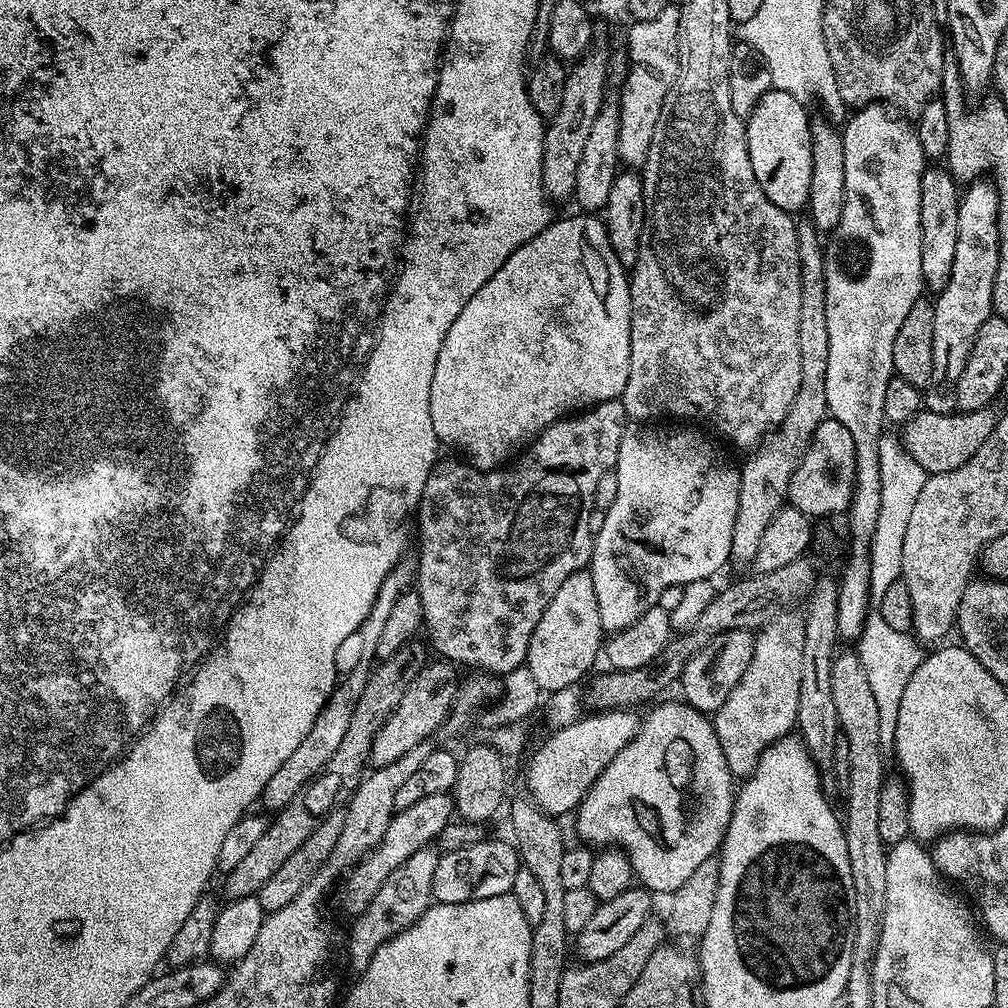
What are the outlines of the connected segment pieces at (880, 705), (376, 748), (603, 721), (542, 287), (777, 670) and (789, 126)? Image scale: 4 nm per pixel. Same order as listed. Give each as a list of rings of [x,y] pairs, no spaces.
[[[869,609],[863,632],[856,642],[856,653],[862,662],[866,678],[869,679],[870,690],[876,701],[878,718],[881,723],[895,722],[901,705],[902,693],[913,672],[921,664],[924,650],[921,643],[907,632],[896,631],[882,619],[879,609]]]
[[[436,658],[425,664],[422,670],[418,670],[418,674],[414,674],[410,686],[406,686],[406,694],[402,694],[402,702],[398,702],[398,706],[376,735],[376,744],[372,747],[370,757],[372,768],[390,766],[390,762],[402,758],[406,750],[414,750],[414,746],[435,737],[435,732],[439,733],[443,729],[452,712],[456,695],[460,693],[461,677],[456,676],[455,671],[457,669],[449,661]]]
[[[600,710],[596,716],[581,715],[579,720],[552,730],[528,764],[528,792],[533,804],[557,818],[575,813],[590,786],[610,766],[610,762],[629,744],[640,728],[641,717],[632,710]]]
[[[596,214],[576,215],[580,216],[568,216],[565,220],[553,219],[533,240],[526,242],[526,246],[514,250],[514,254],[510,254],[510,258],[502,262],[498,274],[494,274],[494,278],[490,278],[486,286],[482,286],[478,294],[474,294],[474,298],[470,298],[470,302],[462,306],[462,314],[454,318],[454,326],[450,326],[442,342],[442,350],[438,350],[434,382],[430,382],[430,422],[434,422],[434,434],[440,439],[441,445],[448,447],[449,444],[450,447],[457,448],[461,452],[457,453],[479,472],[491,472],[493,468],[501,467],[509,458],[527,448],[556,420],[593,408],[595,404],[623,397],[626,378],[630,374],[630,276],[626,265],[614,254],[603,219]]]
[[[784,610],[779,614],[773,615],[772,619],[755,633],[756,641],[754,642],[754,652],[750,658],[750,666],[746,666],[746,670],[742,673],[742,678],[738,678],[738,686],[734,686],[730,690],[730,698],[726,698],[726,702],[722,702],[722,706],[714,713],[714,723],[716,733],[718,734],[718,742],[722,746],[722,754],[726,754],[726,766],[730,766],[733,777],[746,778],[756,768],[758,758],[772,745],[775,740],[781,740],[783,736],[789,735],[796,728],[796,715],[798,714],[798,689],[802,687],[802,645],[806,638],[806,630],[804,629],[804,617],[792,610]]]
[[[772,88],[758,98],[758,106],[754,106],[744,125],[750,166],[754,166],[754,178],[758,178],[762,194],[783,212],[793,214],[807,205],[810,194],[812,120],[804,108],[807,108],[805,101],[794,98],[794,94]]]

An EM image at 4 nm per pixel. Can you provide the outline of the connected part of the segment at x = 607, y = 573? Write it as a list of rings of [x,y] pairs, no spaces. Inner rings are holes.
[[[640,422],[635,426],[629,427],[627,431],[624,433],[624,437],[622,438],[622,446],[618,446],[618,458],[616,459],[615,466],[615,474],[618,478],[618,498],[614,498],[614,506],[610,506],[603,513],[604,521],[599,521],[598,531],[594,536],[594,543],[592,545],[592,562],[590,565],[590,571],[592,573],[592,577],[594,578],[594,594],[598,594],[598,618],[602,622],[602,626],[604,627],[605,633],[611,634],[614,632],[620,632],[623,628],[629,628],[634,622],[638,622],[638,618],[642,618],[642,614],[646,614],[646,610],[650,610],[651,608],[655,608],[658,605],[658,594],[662,594],[662,590],[666,590],[666,586],[674,586],[675,584],[689,584],[690,582],[698,582],[699,580],[712,580],[715,577],[715,572],[719,570],[720,567],[723,566],[724,563],[729,563],[731,554],[732,554],[732,535],[734,534],[734,518],[738,514],[738,490],[740,489],[740,473],[737,471],[735,467],[731,468],[730,465],[727,464],[726,461],[720,457],[720,452],[715,448],[714,445],[711,444],[710,441],[707,440],[706,437],[703,436],[700,432],[687,432],[687,427],[684,426],[672,426],[676,428],[656,428],[655,423],[648,422]]]

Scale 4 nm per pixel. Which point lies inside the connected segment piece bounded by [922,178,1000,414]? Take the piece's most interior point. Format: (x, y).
(965, 302)

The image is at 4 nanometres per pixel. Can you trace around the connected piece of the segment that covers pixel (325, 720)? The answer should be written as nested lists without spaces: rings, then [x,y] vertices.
[[[411,554],[401,556],[400,561],[386,576],[386,582],[382,582],[382,590],[378,590],[378,598],[374,600],[374,606],[370,606],[370,614],[366,614],[362,626],[358,626],[358,630],[354,630],[354,634],[349,634],[342,641],[342,646],[338,646],[338,650],[334,653],[336,684],[332,687],[327,700],[324,701],[322,710],[315,719],[314,726],[307,732],[306,738],[298,744],[298,749],[282,762],[264,787],[262,804],[270,809],[266,809],[267,811],[277,812],[285,808],[294,795],[298,794],[298,790],[323,772],[325,766],[333,758],[339,743],[343,741],[343,735],[346,734],[351,716],[354,714],[354,706],[358,706],[358,698],[362,698],[362,690],[366,690],[366,682],[372,677],[374,665],[378,660],[376,655],[378,641],[382,638],[383,628],[386,627],[386,618],[392,613],[394,602],[398,602],[398,598],[403,592],[409,591],[417,579],[417,557]]]

